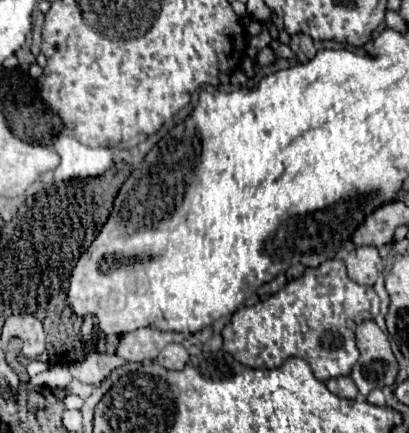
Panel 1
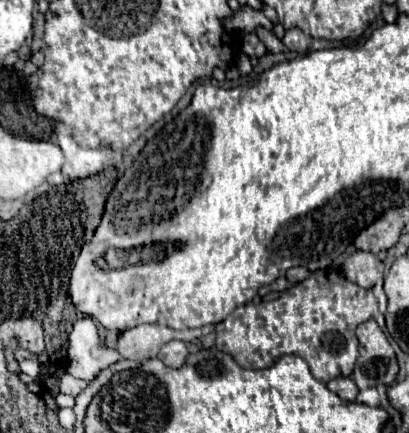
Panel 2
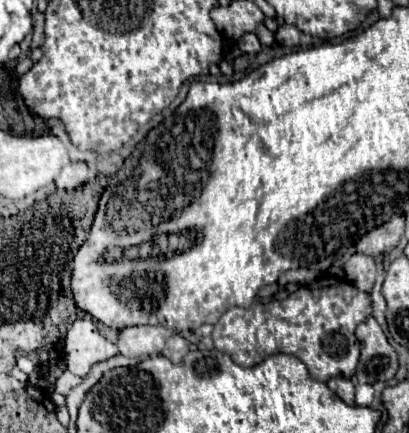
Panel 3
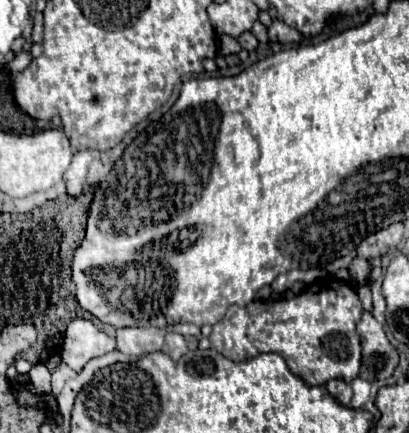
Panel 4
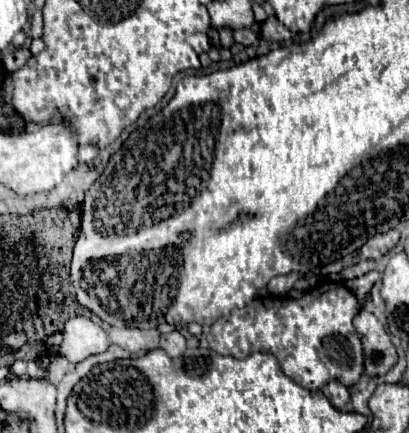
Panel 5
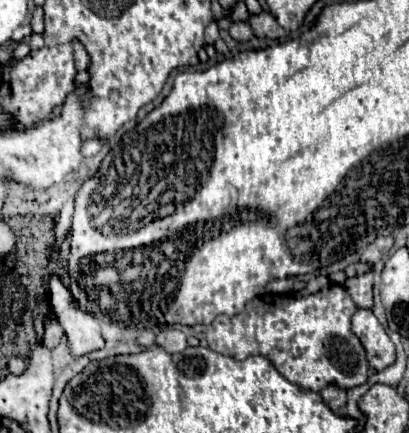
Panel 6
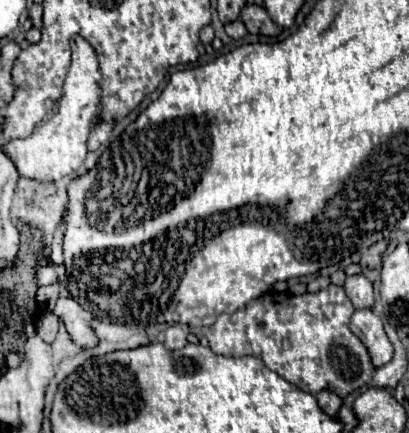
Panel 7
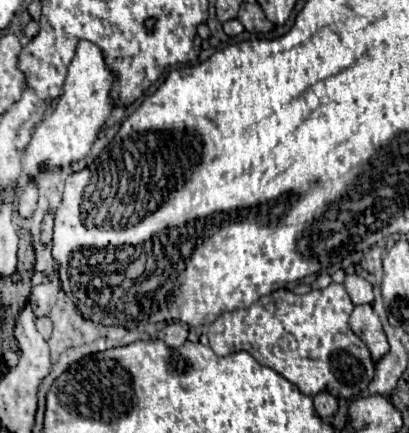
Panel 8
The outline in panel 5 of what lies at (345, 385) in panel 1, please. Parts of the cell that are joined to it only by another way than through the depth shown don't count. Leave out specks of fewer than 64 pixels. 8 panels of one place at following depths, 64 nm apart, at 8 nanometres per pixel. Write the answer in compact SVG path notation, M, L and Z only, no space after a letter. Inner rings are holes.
M328 382L324 388L322 388L324 396L328 396L330 404L336 408L336 410L346 410L348 408L348 402L350 402L350 392L346 386L342 386L340 382Z

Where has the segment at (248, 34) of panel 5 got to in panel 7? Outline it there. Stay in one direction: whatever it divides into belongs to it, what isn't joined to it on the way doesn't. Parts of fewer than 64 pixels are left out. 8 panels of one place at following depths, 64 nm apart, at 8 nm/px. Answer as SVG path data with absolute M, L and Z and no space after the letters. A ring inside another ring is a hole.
M234 20L234 22L226 24L224 28L226 28L226 34L228 34L230 38L234 38L234 40L238 40L238 38L242 38L242 36L246 34L246 26L244 26L242 20Z

